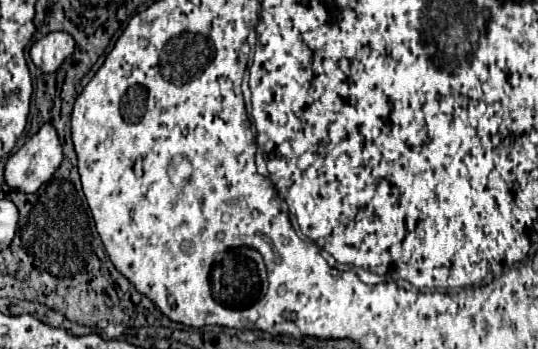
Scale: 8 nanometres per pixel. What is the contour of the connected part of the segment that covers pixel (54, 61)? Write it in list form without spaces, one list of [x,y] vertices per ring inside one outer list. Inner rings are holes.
[[[51,32],[31,46],[31,60],[43,72],[55,72],[75,50],[75,40],[67,32]]]

